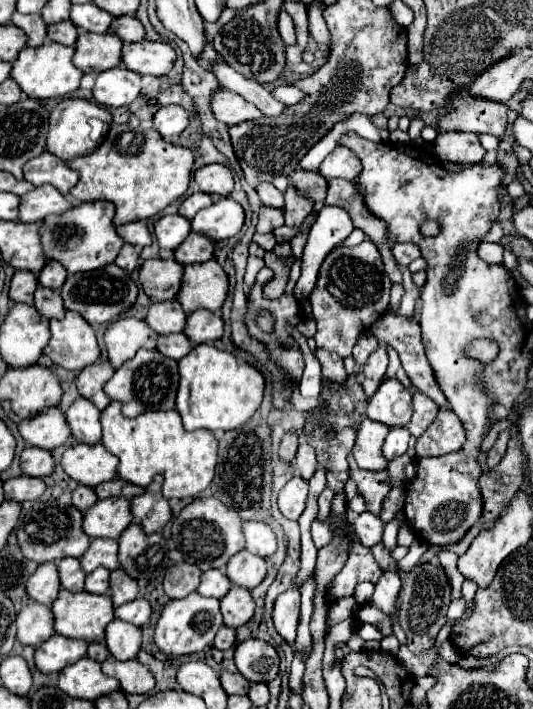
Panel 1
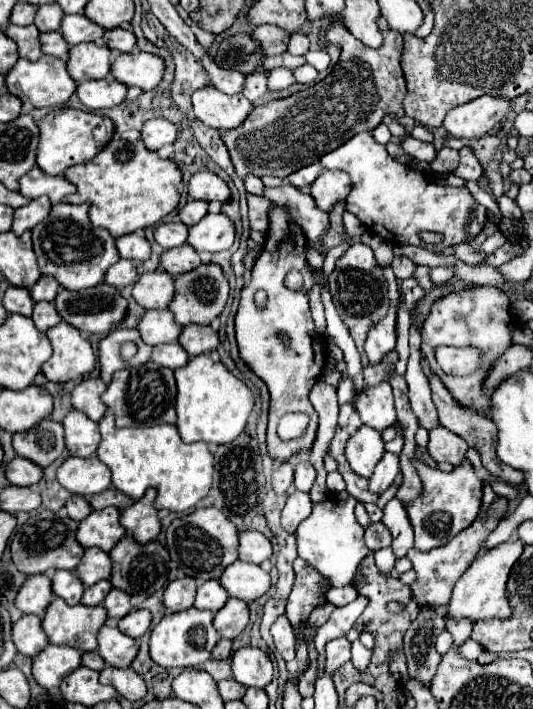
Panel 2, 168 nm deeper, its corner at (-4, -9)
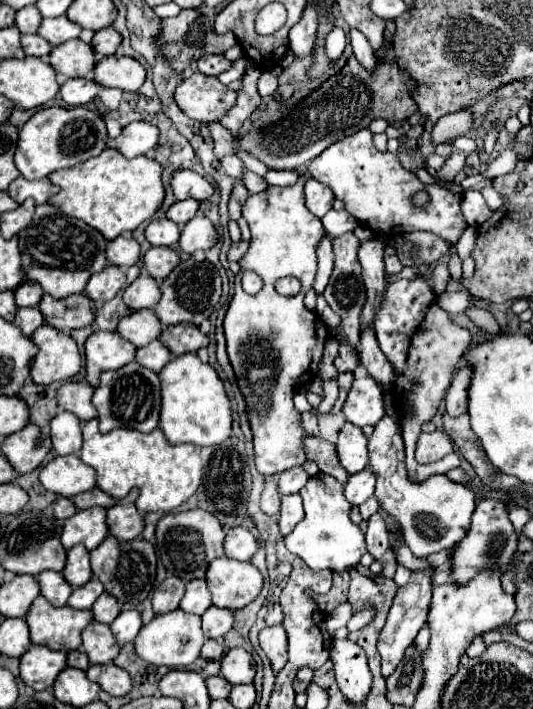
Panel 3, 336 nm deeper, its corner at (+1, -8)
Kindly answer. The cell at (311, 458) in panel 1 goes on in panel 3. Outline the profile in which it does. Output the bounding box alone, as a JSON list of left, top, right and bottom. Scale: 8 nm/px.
[277,466,309,494]

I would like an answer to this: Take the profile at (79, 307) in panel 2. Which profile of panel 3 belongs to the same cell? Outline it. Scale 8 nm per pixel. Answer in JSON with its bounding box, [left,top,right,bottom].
[39,294,95,330]

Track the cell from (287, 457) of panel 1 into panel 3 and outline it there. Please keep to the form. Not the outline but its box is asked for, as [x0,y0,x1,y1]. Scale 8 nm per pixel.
[261,482,279,518]

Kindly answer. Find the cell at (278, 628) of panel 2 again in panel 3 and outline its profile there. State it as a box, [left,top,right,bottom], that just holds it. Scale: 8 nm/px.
[259,626,287,674]

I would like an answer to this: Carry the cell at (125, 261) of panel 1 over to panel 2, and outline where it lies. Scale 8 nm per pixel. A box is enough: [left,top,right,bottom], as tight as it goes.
[106,259,138,289]

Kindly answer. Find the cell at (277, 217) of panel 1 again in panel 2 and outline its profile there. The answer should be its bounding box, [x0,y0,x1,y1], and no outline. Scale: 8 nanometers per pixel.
[248,195,274,233]

